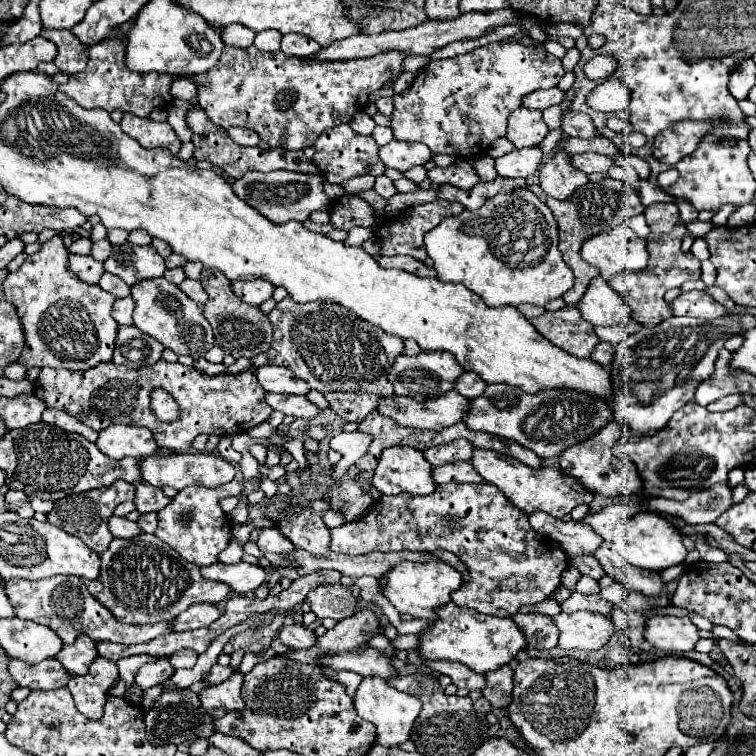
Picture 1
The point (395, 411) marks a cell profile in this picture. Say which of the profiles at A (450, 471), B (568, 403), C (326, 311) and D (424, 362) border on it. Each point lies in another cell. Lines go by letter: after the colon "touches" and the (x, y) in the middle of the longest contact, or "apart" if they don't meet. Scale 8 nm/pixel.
A: apart
B: touches (466, 411)
C: touches (381, 398)
D: touches (425, 400)

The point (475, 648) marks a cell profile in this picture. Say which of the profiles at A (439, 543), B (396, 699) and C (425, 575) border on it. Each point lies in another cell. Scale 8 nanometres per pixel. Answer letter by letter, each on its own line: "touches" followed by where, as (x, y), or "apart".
A: touches (479, 611)
B: apart
C: touches (440, 607)

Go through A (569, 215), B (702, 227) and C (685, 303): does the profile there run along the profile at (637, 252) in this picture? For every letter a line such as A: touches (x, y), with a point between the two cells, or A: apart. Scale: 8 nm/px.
A: touches (590, 237)
B: apart
C: apart

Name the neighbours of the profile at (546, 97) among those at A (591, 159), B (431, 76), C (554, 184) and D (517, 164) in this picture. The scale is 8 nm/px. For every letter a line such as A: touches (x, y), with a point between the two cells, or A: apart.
A: apart
B: touches (534, 91)
C: apart
D: apart

